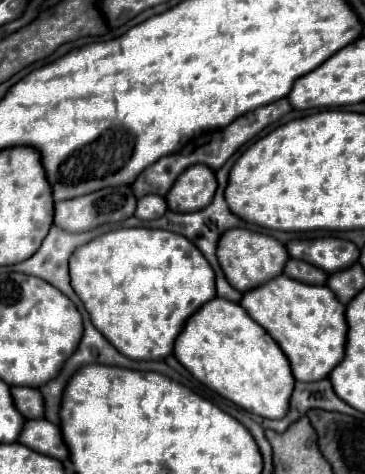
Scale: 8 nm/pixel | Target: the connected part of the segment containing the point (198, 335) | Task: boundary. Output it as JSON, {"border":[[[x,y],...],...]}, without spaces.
{"border":[[[213,298],[211,302],[205,302],[203,308],[187,318],[187,324],[175,340],[173,354],[201,384],[235,402],[237,406],[263,418],[283,418],[287,414],[289,398],[295,386],[291,366],[285,360],[285,354],[277,348],[277,342],[267,336],[265,330],[239,304],[227,302],[225,298]]]}

